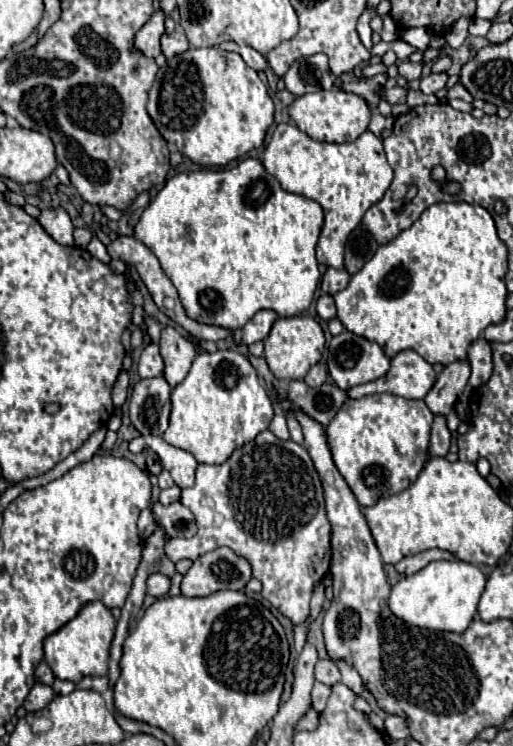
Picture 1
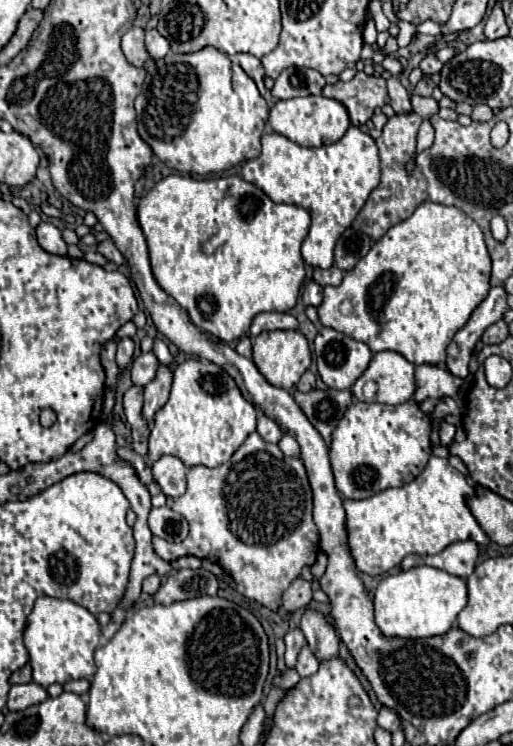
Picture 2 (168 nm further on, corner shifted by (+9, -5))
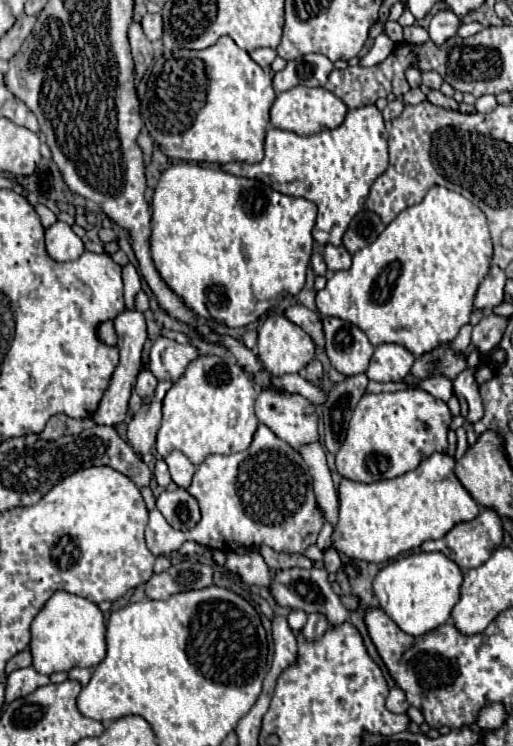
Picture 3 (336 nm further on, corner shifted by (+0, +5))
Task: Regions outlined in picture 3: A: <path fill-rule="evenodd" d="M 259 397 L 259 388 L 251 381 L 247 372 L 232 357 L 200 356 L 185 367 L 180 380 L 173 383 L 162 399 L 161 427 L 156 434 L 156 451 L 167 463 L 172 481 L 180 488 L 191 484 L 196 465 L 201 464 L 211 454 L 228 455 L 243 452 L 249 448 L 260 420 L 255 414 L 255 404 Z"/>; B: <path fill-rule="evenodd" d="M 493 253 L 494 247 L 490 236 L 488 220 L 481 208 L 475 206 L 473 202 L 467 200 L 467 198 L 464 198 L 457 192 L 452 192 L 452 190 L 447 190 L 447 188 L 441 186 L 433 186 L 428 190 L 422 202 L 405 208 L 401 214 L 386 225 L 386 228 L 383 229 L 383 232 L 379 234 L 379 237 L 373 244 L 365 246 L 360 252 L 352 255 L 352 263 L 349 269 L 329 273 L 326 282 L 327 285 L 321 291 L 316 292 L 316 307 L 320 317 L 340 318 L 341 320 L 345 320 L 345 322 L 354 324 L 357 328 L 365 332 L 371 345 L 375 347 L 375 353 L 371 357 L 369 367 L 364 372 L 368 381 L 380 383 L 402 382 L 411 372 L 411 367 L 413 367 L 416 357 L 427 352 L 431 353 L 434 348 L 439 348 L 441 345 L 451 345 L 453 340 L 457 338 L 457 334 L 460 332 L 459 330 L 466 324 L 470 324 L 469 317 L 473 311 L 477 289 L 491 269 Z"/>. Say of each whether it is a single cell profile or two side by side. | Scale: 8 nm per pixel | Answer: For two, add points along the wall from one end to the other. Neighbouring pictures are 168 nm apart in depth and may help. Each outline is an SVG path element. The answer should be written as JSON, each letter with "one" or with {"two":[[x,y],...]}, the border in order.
{"A":{"two":[[163,458],[173,449],[176,449],[180,450],[195,465]]},"B":{"two":[[375,347],[379,343],[398,343],[416,356]]}}

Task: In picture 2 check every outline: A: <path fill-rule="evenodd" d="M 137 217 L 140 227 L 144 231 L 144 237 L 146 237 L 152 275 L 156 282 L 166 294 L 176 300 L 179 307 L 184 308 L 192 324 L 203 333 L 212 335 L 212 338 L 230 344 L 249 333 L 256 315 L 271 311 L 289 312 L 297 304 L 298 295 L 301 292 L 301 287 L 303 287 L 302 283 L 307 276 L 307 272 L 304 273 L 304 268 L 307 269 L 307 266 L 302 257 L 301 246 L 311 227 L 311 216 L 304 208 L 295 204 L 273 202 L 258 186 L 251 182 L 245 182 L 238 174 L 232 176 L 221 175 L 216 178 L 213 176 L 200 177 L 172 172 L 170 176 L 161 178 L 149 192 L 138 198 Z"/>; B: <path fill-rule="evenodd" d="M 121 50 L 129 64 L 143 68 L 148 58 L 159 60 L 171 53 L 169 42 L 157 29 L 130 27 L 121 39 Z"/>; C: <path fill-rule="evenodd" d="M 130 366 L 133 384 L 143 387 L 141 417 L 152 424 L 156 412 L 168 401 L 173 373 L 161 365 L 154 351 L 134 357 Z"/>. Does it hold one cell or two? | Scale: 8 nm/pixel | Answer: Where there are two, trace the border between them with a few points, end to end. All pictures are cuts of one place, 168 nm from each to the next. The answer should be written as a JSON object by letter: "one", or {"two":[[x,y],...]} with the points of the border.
{"A":"one","B":{"two":[[145,29],[144,46],[149,56]]},"C":{"two":[[161,365],[156,370],[155,376],[142,386]]}}

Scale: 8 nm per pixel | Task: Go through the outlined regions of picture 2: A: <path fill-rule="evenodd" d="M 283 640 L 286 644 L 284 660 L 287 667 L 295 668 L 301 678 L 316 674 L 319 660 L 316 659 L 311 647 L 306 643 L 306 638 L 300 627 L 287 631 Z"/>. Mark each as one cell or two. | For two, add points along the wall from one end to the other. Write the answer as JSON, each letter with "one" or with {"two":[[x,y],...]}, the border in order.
{"A":{"two":[[305,642],[296,654],[295,667]]}}

